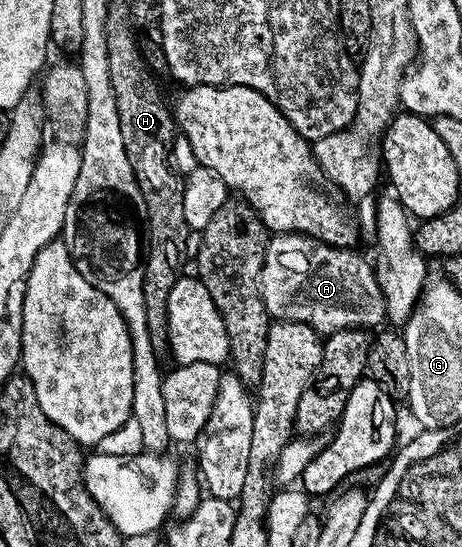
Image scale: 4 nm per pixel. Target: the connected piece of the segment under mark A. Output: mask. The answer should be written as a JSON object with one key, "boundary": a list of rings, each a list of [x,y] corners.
{"boundary":[[[278,233],[269,240],[266,249],[266,256],[263,261],[262,276],[259,277],[259,289],[262,291],[263,303],[271,320],[281,321],[287,319],[293,323],[303,323],[319,333],[331,333],[346,328],[370,329],[373,323],[383,322],[386,316],[385,297],[381,293],[380,285],[377,284],[377,277],[373,266],[362,255],[357,255],[357,250],[344,247],[331,247],[329,243],[321,243],[319,239],[311,239],[309,235],[296,235],[293,233]]]}

